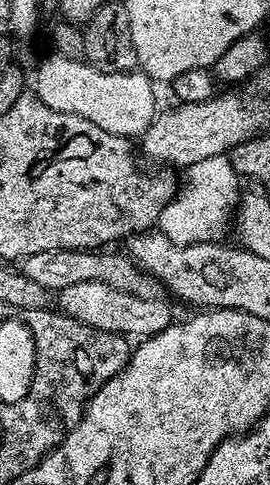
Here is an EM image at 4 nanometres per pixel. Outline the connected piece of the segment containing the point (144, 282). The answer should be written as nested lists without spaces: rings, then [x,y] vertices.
[[[54,251],[51,253],[37,253],[25,258],[21,262],[21,272],[32,283],[40,283],[40,287],[51,291],[61,291],[72,287],[76,283],[88,283],[89,281],[102,281],[108,287],[119,289],[125,293],[131,293],[144,299],[161,298],[164,286],[154,276],[143,272],[130,259],[129,256],[114,253],[118,251]]]

